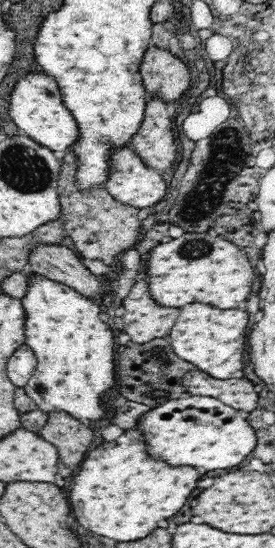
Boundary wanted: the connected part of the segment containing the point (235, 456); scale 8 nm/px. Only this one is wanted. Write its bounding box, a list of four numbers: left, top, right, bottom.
[135,396,257,473]

